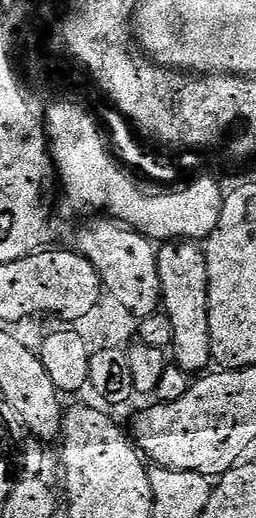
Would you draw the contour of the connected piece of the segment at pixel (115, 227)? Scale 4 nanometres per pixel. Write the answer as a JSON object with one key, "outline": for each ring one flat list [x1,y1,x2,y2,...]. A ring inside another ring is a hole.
{"outline":[[110,219,86,221,74,233,73,248,82,257,86,257,102,280,105,292,116,296,124,303,128,311,138,318,151,316,159,312,162,300,160,275,157,273,158,249,155,242,121,223]]}

